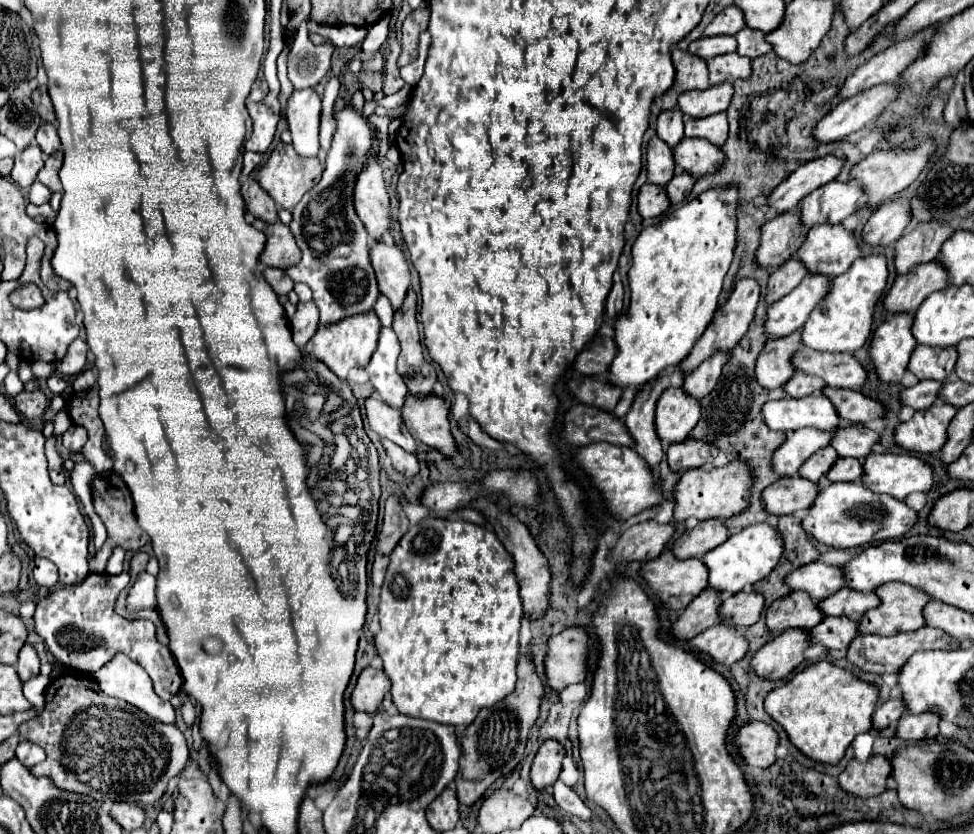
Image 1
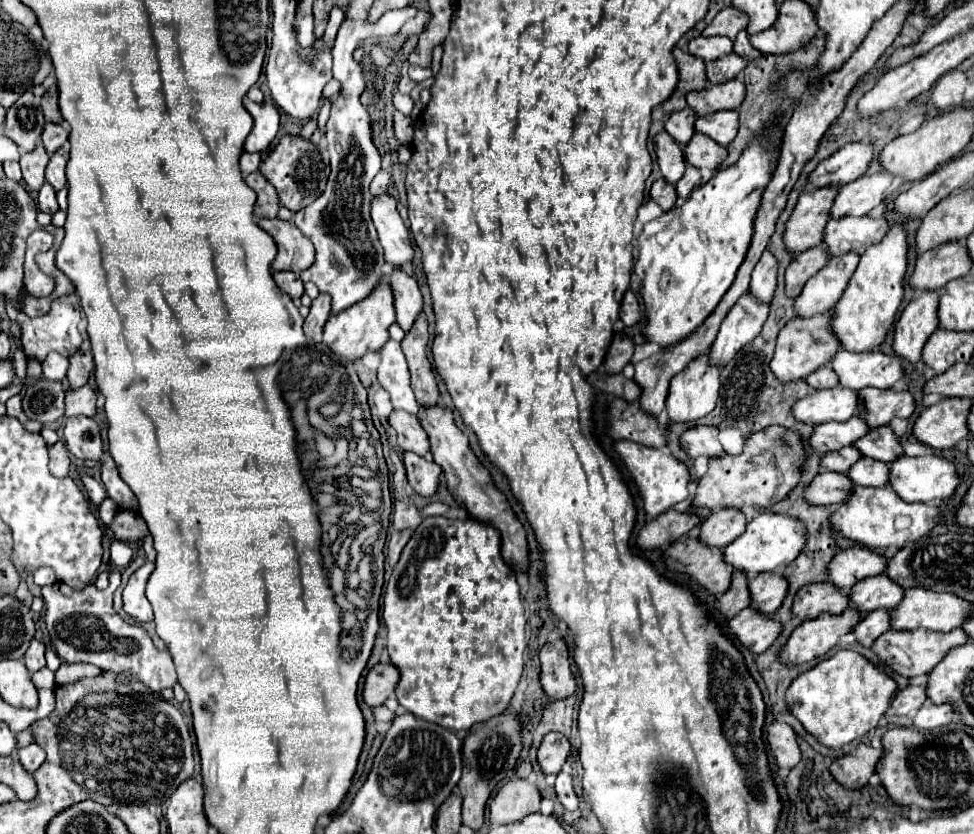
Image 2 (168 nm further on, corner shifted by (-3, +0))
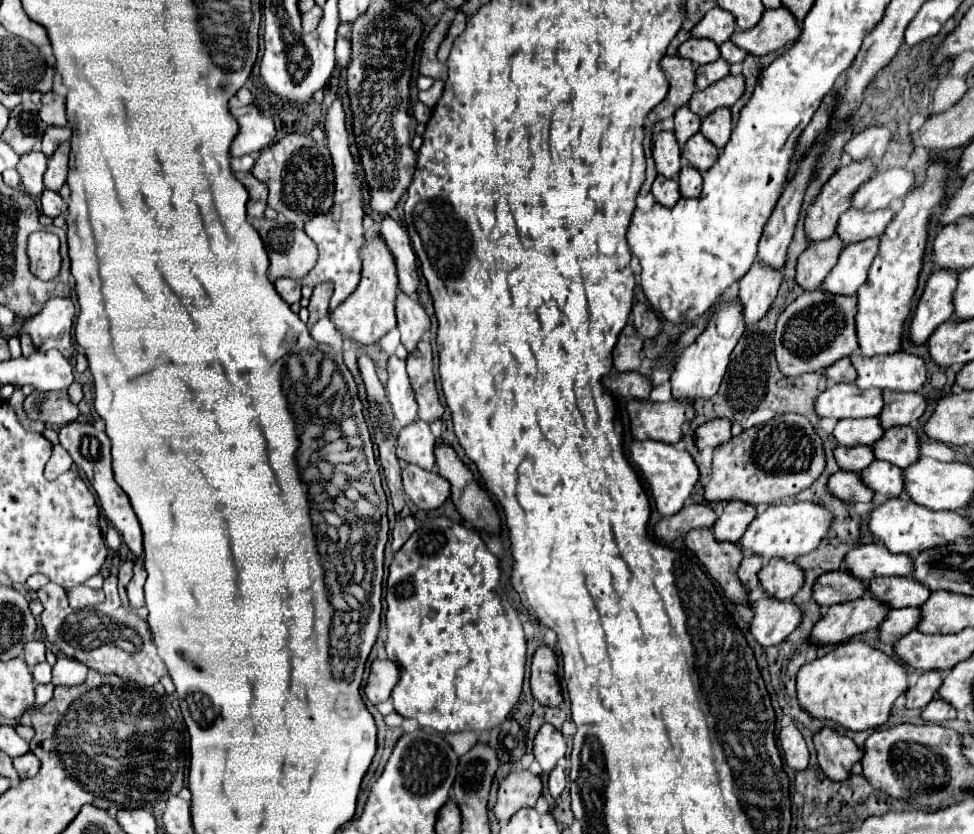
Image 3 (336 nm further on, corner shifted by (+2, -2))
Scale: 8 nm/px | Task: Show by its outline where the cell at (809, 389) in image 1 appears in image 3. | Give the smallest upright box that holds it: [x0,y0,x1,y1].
[823,357,857,383]

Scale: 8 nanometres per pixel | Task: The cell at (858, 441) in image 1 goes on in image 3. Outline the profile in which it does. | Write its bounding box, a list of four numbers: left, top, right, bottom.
[873,425,917,469]

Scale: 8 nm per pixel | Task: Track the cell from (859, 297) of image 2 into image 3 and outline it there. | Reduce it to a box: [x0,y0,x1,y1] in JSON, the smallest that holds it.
[857,163,947,355]

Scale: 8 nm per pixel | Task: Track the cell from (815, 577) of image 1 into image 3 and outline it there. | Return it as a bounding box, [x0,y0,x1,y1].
[843,543,913,583]

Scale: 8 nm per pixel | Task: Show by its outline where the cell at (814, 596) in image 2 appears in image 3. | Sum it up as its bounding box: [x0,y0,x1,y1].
[813,571,865,607]

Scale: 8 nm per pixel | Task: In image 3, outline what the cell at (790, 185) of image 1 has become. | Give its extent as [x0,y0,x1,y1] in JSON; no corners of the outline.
[845,127,889,163]

